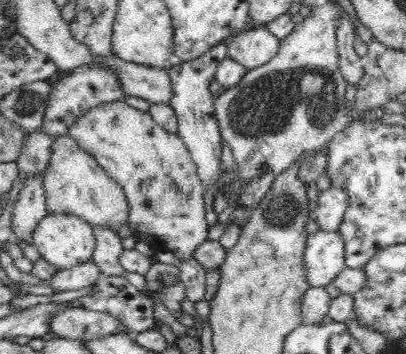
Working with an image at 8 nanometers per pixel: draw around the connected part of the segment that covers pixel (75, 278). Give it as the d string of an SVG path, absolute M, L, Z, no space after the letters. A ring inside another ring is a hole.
M91 259L75 268L55 273L53 278L50 279L50 286L61 293L63 291L77 291L77 289L94 285L100 275L99 268L97 268L95 261Z

